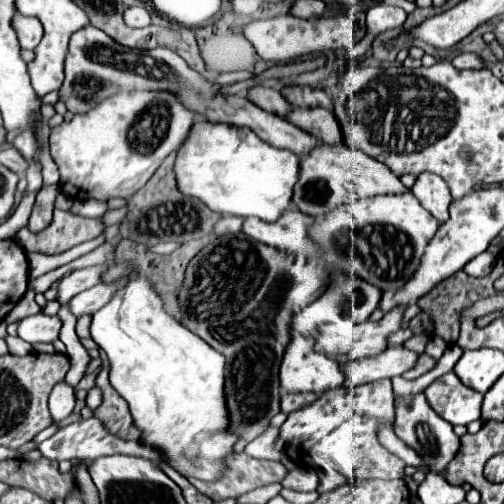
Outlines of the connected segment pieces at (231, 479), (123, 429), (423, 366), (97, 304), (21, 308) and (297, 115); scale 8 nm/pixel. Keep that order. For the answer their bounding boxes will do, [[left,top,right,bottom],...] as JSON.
[[190,453,288,501],[94,369,138,439],[402,353,436,379],[70,277,128,317],[4,291,40,323],[286,107,342,145]]

